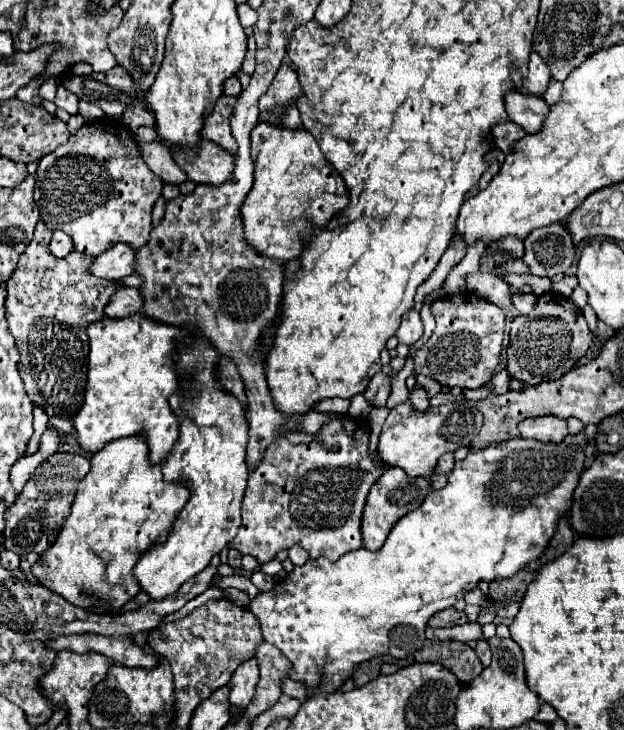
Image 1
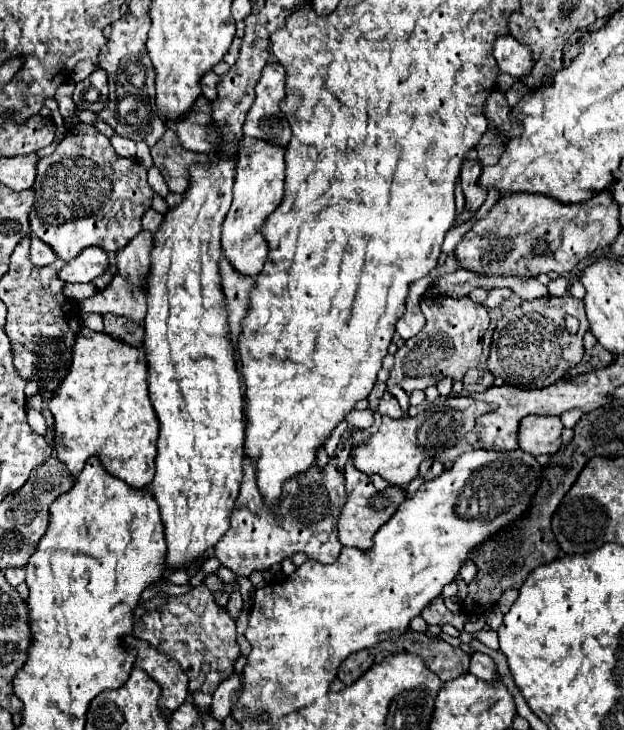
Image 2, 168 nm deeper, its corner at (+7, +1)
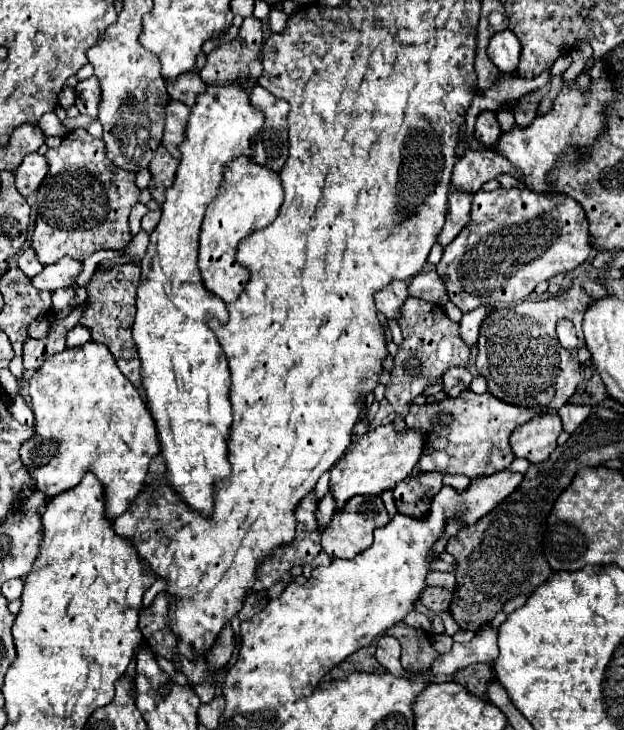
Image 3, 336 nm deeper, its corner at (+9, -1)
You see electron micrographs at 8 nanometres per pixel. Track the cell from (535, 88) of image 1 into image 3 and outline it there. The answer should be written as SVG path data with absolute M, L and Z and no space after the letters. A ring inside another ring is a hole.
M509 29L499 31L491 37L489 47L487 47L487 55L497 65L499 71L515 73L517 63L519 63L519 55L521 55L521 43L513 31L509 31Z

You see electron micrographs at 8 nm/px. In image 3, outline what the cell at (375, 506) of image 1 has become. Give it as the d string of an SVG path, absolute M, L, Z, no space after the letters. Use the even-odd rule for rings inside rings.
M353 497L353 499L349 499L347 509L341 513L335 513L331 525L325 529L325 533L321 537L323 549L329 553L329 557L335 557L335 559L353 559L355 555L359 555L373 543L373 531L377 527L383 527L389 523L387 511L381 511L379 497ZM377 507L379 507L379 511L377 511Z

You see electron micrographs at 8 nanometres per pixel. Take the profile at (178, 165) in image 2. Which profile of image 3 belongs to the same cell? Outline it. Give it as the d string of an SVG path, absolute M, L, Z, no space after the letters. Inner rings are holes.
M161 145L151 163L149 163L149 173L151 173L151 183L149 183L149 191L153 195L153 199L161 205L165 201L165 189L171 187L173 179L175 179L175 169L177 169L179 161L173 159L167 149Z

